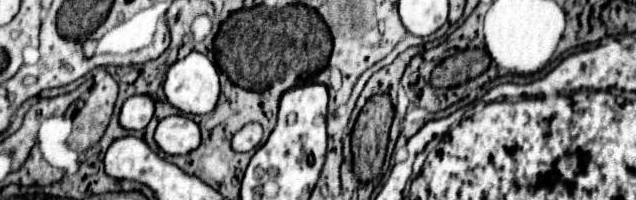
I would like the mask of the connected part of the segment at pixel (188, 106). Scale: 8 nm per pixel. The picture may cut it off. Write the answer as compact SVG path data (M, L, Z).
M192 51L188 57L176 61L164 79L164 95L172 107L186 115L204 115L210 113L216 107L218 95L220 95L220 85L218 85L218 71L210 63L210 59L202 53Z

